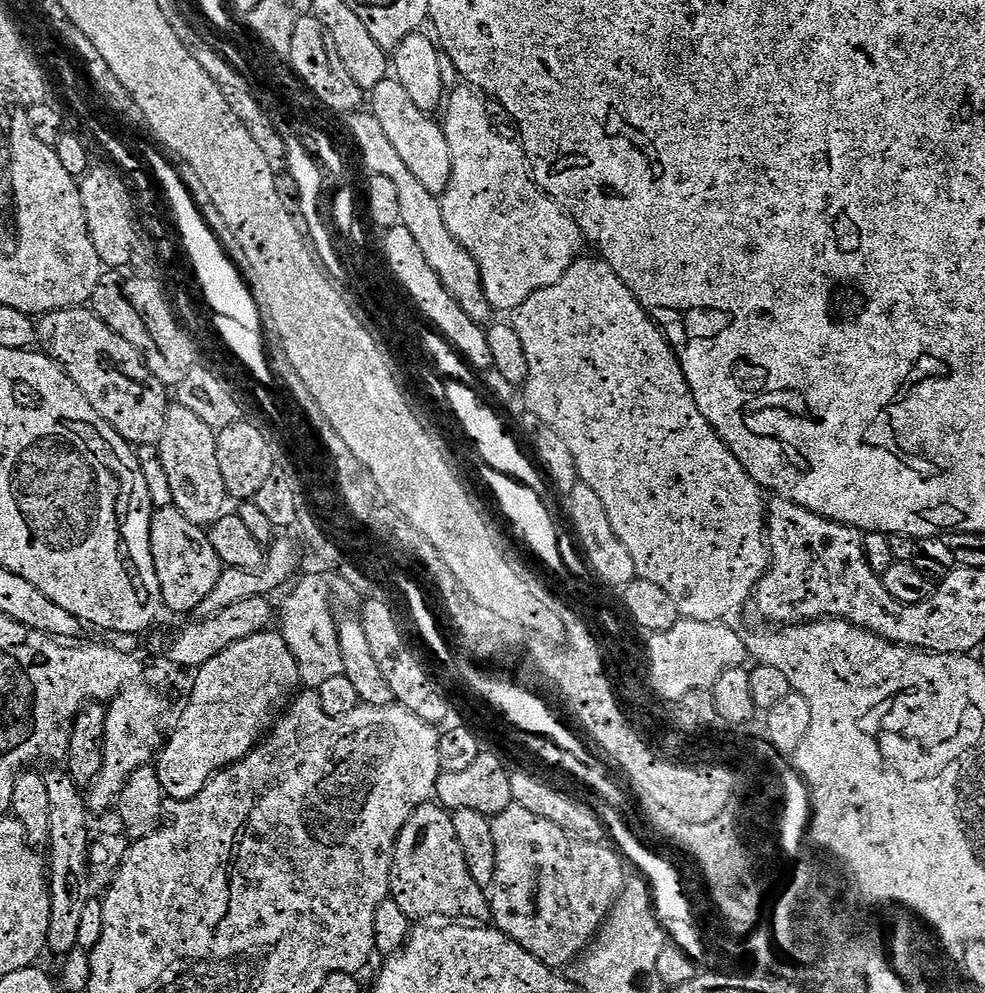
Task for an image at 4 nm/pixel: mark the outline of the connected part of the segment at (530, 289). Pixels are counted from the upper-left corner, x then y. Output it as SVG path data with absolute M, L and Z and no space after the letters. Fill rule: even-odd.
M460 87L464 88L456 88L453 92L451 89L447 93L446 107L443 109L443 112L445 112L444 120L442 119L442 127L446 134L446 146L450 146L452 173L450 174L448 188L439 197L440 205L442 206L442 218L446 218L446 230L450 230L450 234L454 234L454 238L472 255L474 262L478 264L482 290L486 292L486 298L490 302L490 306L497 313L505 312L505 314L508 314L518 306L522 306L522 302L526 302L526 298L535 296L538 290L542 290L543 288L551 290L554 282L558 282L566 274L566 270L570 270L570 266L581 255L580 247L585 247L586 241L584 235L580 232L580 227L572 221L572 217L536 185L536 181L533 180L532 173L528 167L528 157L525 156L523 147L515 139L512 139L513 141L507 140L492 125L492 116L488 113L487 106L484 105L485 97L475 87Z

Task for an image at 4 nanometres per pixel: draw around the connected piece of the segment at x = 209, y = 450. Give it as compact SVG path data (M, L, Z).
M178 402L169 403L166 414L166 430L158 445L162 467L166 469L166 479L170 482L170 494L175 508L190 522L201 526L211 526L215 520L225 515L224 503L229 503L228 489L222 482L222 469L218 467L217 429L206 426L194 410L186 410Z

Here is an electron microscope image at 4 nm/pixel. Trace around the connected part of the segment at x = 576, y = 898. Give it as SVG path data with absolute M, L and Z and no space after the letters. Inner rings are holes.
M507 808L502 814L491 817L491 822L495 870L490 885L490 903L495 927L549 968L556 970L561 967L559 964L571 965L592 943L624 888L624 880L616 880L612 873L613 849L607 843L591 844L574 838L562 830L562 826L554 826L554 822L546 822L525 808Z

